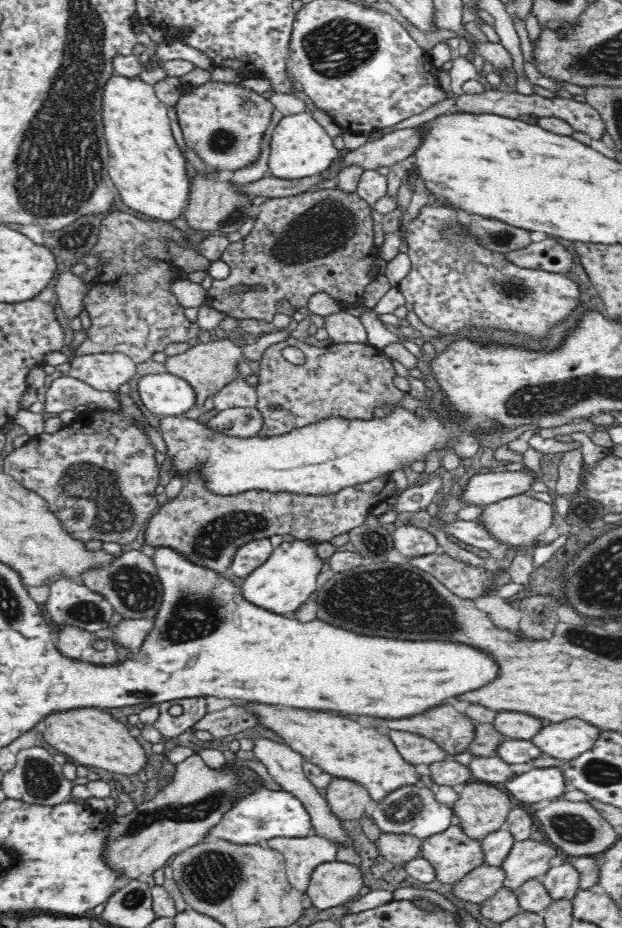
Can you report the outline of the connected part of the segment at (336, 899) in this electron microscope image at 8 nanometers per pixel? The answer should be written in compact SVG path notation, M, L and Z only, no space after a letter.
M332 860L318 864L310 876L306 893L316 908L326 910L353 900L363 886L358 866Z

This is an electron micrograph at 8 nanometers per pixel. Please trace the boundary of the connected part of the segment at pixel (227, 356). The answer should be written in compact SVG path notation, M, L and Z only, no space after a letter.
M210 336L190 347L184 353L169 356L165 361L168 373L175 374L187 380L196 391L197 402L195 406L203 412L204 400L208 396L214 396L224 385L230 384L239 377L239 362L244 361L242 349L236 345L236 341L230 339L214 339Z

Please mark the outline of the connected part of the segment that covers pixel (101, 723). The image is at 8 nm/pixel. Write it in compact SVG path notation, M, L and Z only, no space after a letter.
M90 707L60 712L60 714L52 714L52 716L44 718L42 724L46 724L46 726L42 726L40 733L42 743L68 754L72 760L76 760L84 767L102 769L112 774L137 776L147 770L150 762L154 761L146 755L144 746L130 735L128 728L103 709Z

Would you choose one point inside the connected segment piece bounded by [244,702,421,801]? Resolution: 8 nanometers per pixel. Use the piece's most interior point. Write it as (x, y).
(345, 749)

